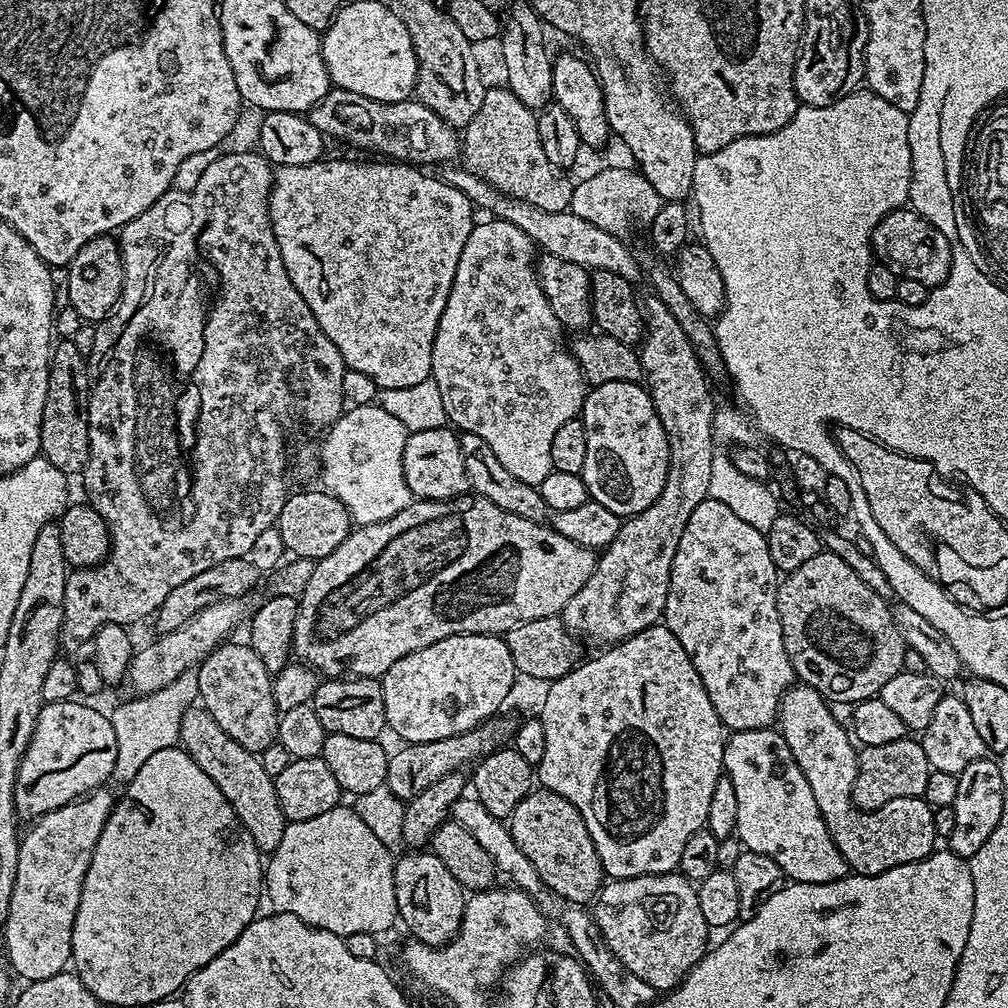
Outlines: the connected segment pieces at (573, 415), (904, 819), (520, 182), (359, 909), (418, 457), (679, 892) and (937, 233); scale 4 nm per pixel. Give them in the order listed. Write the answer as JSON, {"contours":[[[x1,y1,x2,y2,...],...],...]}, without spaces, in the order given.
{"contours":[[[488,218,485,224,477,223,473,227,470,238,466,238,466,246,462,249,462,258,458,258,458,270,454,274,454,282,450,286,450,298,446,298,446,310,442,310,442,318,438,322,438,334,434,338,434,354,432,355,431,380,438,386,442,394,442,406,446,406,448,424,455,426,460,432,478,434,490,450,498,457,498,462,527,484,539,486,546,478,546,474,554,471,550,462,550,449,556,431,565,422,577,419,584,411,584,397,586,395,586,381,580,364,572,355,569,345,564,344,565,329,554,318,554,310,550,310,550,302,540,285,540,274,538,271,538,252,534,243,517,226,511,225,508,221]],[[793,683,780,699,778,731,786,738,786,746,790,746,802,774,806,774,806,782,810,782,810,790,814,790,814,802,818,802,818,810,830,830,830,838,834,838,842,858,846,858,849,869,858,876,877,876,894,866,918,862,937,851,938,837,934,830,933,807,923,798,894,798,894,802,886,802,886,806,876,808,872,812,865,812,858,807,854,799,856,773,840,768,840,756,850,755,852,748,854,752,854,744,850,739,849,729,845,725,843,728,836,721,836,716,831,710,833,711,829,701,820,696,818,690,814,690,808,684]],[[507,86,489,88,482,98,478,114,462,132,462,167,480,176,490,187,498,189,502,195,528,200,540,210,567,212,571,206,573,181,561,169,556,168,546,158,538,132,537,113,519,101]],[[337,806,326,810,326,814,318,814,318,818,306,818,305,820,293,820,286,826,286,830,282,834,282,842,278,844,275,852,271,853,266,860,266,871,264,873,264,886,266,889,266,900,273,904,276,912,285,912,294,918,302,918,302,922,306,922,311,928,321,928,335,936,346,937,350,934,358,934,359,932,370,932,373,934,381,934,393,923,398,920,396,910,396,891,394,890,394,867,393,853,378,840,377,835,373,833,362,822,362,818,358,816,352,806]],[[445,426,434,430,409,432,402,454,402,472,406,486,416,500,452,500,465,495,470,485,466,474,466,462,462,458,459,435,452,436,453,429]],[[679,871,663,872,660,876,639,876,625,880,609,879,594,901,594,915,598,935,620,961,620,967,630,974,638,974,642,982,656,988,657,993,671,992,680,985,685,974,702,959,710,947,710,929,698,906,698,888]],[[908,206,895,208,878,222,872,235,872,251,875,259,894,270,896,276,924,284,929,290,937,284,944,284,952,269,952,251,950,242,946,242,946,234]]]}

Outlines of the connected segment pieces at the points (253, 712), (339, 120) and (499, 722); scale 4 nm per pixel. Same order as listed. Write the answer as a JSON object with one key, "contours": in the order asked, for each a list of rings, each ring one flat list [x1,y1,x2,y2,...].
{"contours":[[[224,642,200,661,198,667,199,703,239,746,254,753,277,743,281,711,272,692,273,673,247,643]],[[332,86,306,115,325,138,332,139,333,136,360,148,370,148,381,152,384,155,381,157,398,162,428,166,424,164,432,164,435,160,451,161,451,156,458,152,457,129,442,122,434,110,415,98,402,102,378,102,374,98,366,98,366,94,354,94,354,90]],[[497,714,484,720,478,727,472,728,469,732,463,732,457,736,438,738,434,742,405,743,389,755,386,785,398,799,403,802,410,801,422,793,422,790,433,786,434,782,445,778,452,771,467,769,467,764,469,766,475,765,485,756,505,747,511,741,517,727,515,719,513,721,507,720,504,714]]]}

